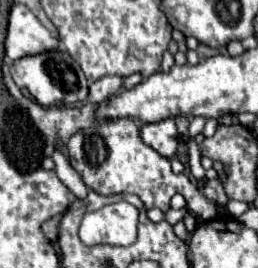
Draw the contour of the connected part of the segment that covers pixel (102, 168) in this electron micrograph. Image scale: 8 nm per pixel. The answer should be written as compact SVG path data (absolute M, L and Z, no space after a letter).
M128 118L106 120L102 124L78 130L76 134L70 136L66 148L70 156L70 166L82 176L86 186L96 194L102 196L126 194L126 192L136 194L146 208L160 208L162 212L166 212L170 206L170 198L176 192L180 192L186 198L190 212L200 220L214 218L218 212L216 206L218 204L226 206L228 202L228 196L218 178L208 180L208 184L198 188L190 182L186 174L174 174L168 158L160 156L156 150L140 142L140 130Z

